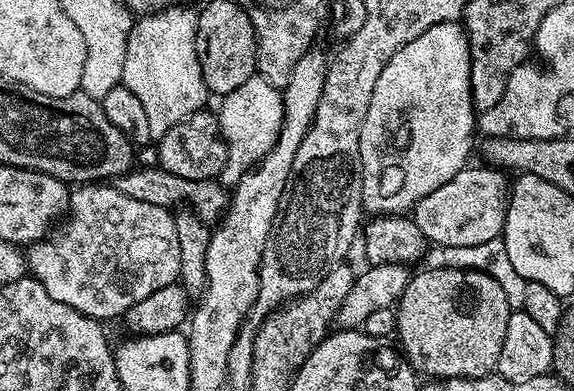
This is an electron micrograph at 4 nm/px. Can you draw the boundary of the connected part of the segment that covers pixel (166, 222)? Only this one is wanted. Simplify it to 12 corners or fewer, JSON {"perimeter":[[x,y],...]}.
{"perimeter":[[73,188],[28,273],[95,321],[177,284],[175,216]]}

